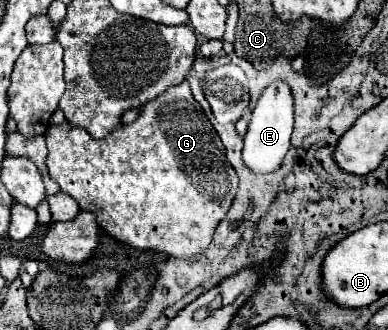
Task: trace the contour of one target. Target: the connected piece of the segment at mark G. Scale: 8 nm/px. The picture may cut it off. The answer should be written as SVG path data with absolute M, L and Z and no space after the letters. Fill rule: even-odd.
M186 80L144 104L136 122L124 124L102 140L94 140L86 130L72 128L64 122L62 126L50 126L46 130L46 144L48 174L60 184L62 192L76 198L86 212L96 214L100 210L96 216L98 226L116 240L140 250L158 250L176 258L202 254L212 242L214 230L226 216L238 190L236 170L230 166L216 130L194 100Z

